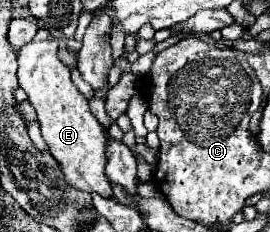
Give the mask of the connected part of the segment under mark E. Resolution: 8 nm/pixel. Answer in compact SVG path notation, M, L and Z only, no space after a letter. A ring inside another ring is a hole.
M56 39L30 41L18 49L18 85L26 91L28 101L38 113L42 137L54 159L60 163L68 185L110 197L110 181L104 175L104 129L94 115L90 115L86 97L76 89L70 79L70 69L60 61Z

